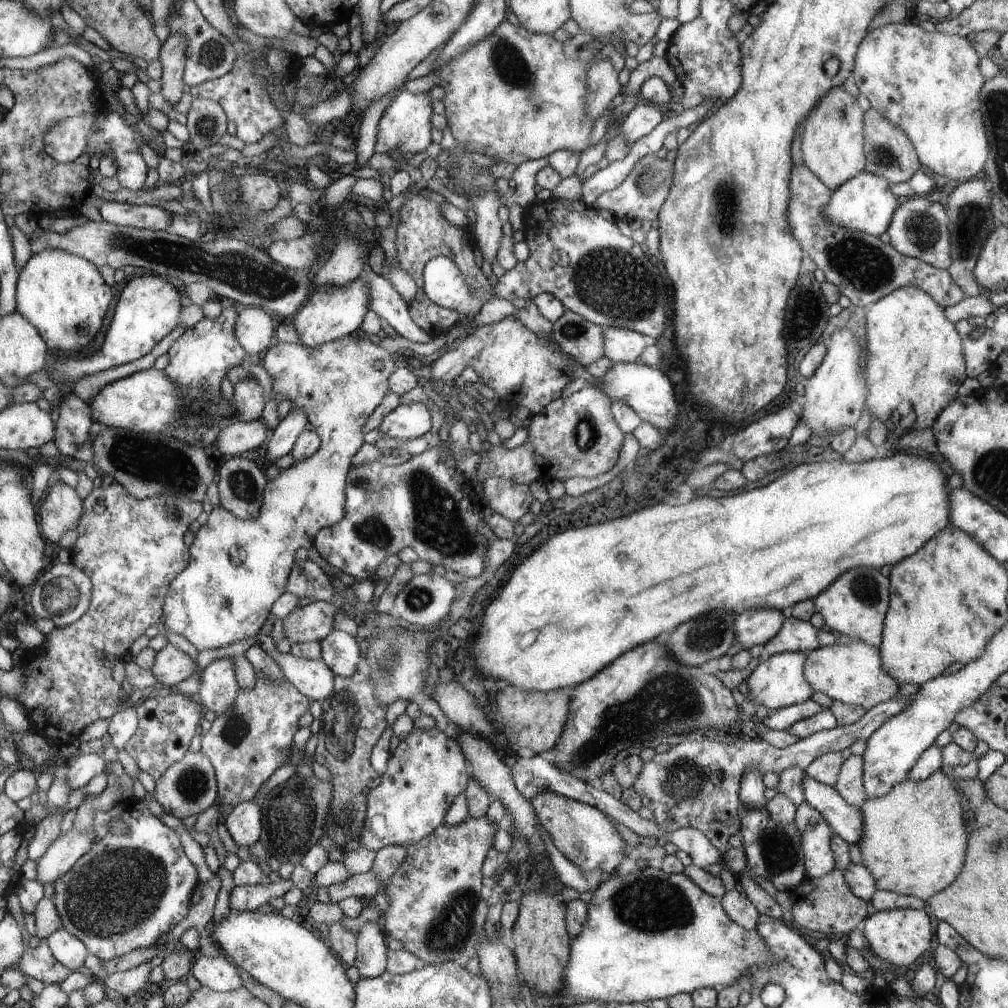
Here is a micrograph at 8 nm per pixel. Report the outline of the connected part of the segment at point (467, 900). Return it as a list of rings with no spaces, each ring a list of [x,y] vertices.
[[[468,815],[462,824],[448,826],[446,823],[436,827],[430,835],[420,842],[407,846],[404,862],[398,866],[396,874],[388,882],[385,895],[388,898],[386,910],[381,914],[381,929],[386,938],[399,940],[403,949],[420,958],[423,964],[436,962],[454,962],[464,968],[468,960],[476,958],[478,946],[485,935],[484,924],[489,905],[482,897],[482,862],[486,853],[492,848],[492,838],[498,827],[488,817],[472,818]]]

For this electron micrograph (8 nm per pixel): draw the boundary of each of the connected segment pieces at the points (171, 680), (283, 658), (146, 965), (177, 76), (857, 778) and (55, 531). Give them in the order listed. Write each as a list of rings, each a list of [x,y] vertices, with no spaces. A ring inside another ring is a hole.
[[[169,642],[156,654],[154,666],[150,672],[156,676],[156,682],[168,687],[168,691],[178,682],[186,680],[196,670],[194,658],[175,648]]]
[[[268,620],[268,628],[264,628],[264,632],[260,632],[260,636],[255,639],[264,651],[276,658],[285,679],[310,700],[321,702],[324,698],[333,696],[335,674],[330,667],[322,659],[304,659],[290,652],[280,654],[271,635],[273,623],[274,620]]]
[[[146,961],[130,970],[108,975],[102,980],[102,983],[105,988],[112,988],[126,999],[139,994],[147,995],[151,990],[155,989],[148,982],[150,971],[150,961]]]
[[[171,34],[163,42],[160,51],[160,64],[162,64],[162,76],[160,93],[172,108],[182,100],[183,72],[186,64],[186,48],[188,38],[184,34]]]
[[[860,755],[844,759],[836,784],[833,786],[850,806],[862,806],[868,798],[863,786],[863,760]]]
[[[62,481],[46,490],[38,503],[40,507],[40,532],[51,542],[58,542],[68,530],[74,530],[84,513],[84,504],[78,492]]]

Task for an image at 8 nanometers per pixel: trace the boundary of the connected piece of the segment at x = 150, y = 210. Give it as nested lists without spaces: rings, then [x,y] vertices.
[[[104,200],[97,209],[97,217],[110,224],[153,231],[169,231],[174,212],[158,205],[134,205],[116,200]]]

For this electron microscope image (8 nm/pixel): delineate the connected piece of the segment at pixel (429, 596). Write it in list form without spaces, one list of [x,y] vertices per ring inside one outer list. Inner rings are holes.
[[[424,573],[414,575],[408,584],[396,596],[394,606],[390,614],[401,618],[404,624],[411,628],[430,627],[440,623],[448,614],[454,600],[454,582],[448,580],[438,573]]]

